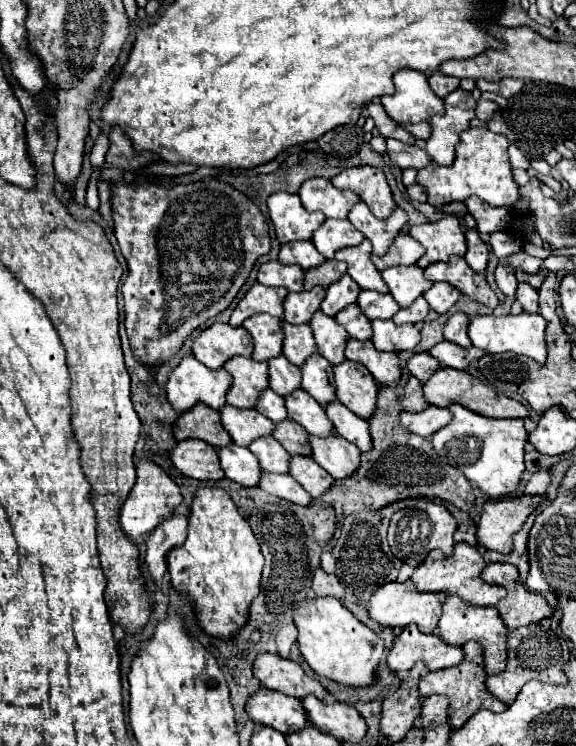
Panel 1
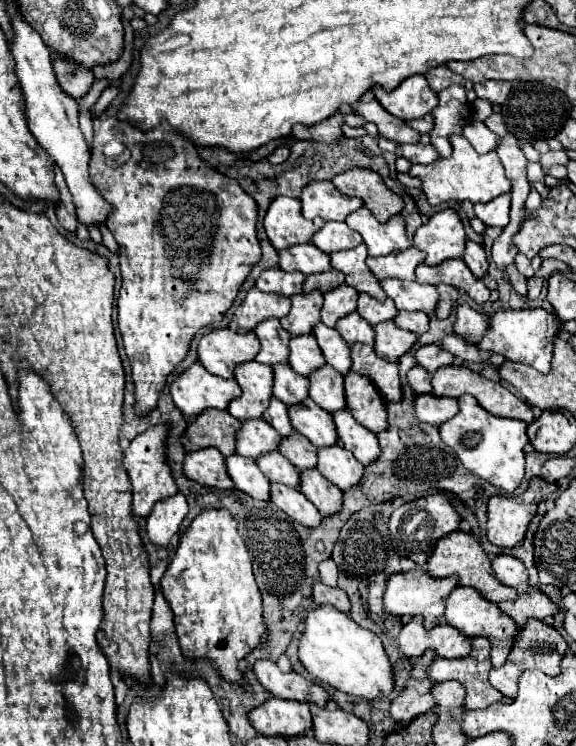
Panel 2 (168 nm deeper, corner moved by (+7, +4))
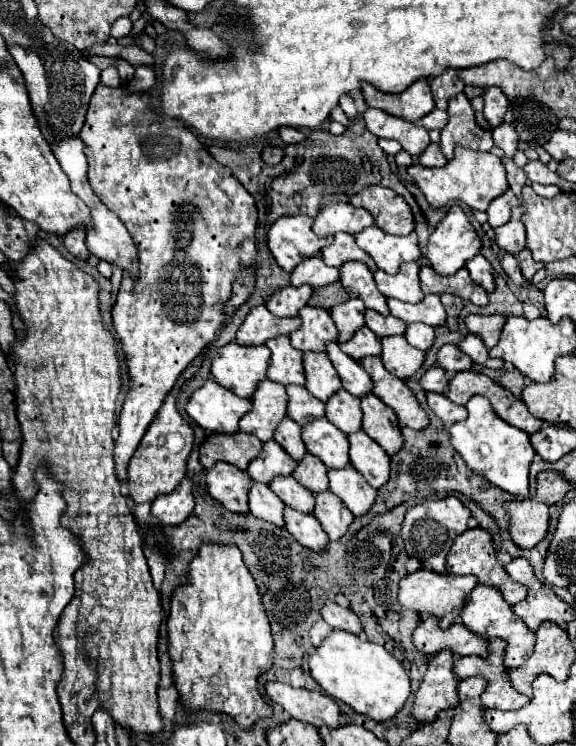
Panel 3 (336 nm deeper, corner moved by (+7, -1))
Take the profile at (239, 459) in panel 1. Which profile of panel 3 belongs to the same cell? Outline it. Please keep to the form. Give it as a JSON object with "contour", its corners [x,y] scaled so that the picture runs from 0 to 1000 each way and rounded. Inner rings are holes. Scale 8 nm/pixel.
{"contour":[[[436,642],[432,653],[432,685],[443,693],[453,693],[460,698],[470,698],[474,704],[491,704],[491,674],[481,669],[481,664],[460,650],[443,642]]]}

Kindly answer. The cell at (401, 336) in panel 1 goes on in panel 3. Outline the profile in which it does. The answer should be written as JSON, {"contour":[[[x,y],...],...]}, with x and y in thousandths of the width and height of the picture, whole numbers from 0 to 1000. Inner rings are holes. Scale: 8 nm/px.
{"contour":[[[679,449],[661,454],[665,471],[661,471],[661,484],[668,495],[693,508],[710,508],[720,503],[720,497],[731,492],[738,473],[731,468],[714,465],[700,449]]]}

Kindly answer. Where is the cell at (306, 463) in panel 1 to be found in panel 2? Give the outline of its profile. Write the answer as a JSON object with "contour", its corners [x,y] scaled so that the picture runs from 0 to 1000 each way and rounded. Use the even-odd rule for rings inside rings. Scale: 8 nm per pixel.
{"contour":[[[554,630],[523,633],[523,660],[564,694],[592,684],[595,660],[585,651],[578,651],[568,641],[561,641]]]}

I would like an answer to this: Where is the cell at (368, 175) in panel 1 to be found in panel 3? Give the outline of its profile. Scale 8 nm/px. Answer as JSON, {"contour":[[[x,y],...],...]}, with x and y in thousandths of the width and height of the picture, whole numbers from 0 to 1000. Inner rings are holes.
{"contour":[[[641,248],[627,259],[613,261],[606,269],[616,277],[637,280],[648,288],[651,302],[668,312],[710,315],[717,310],[717,286],[710,283],[703,267],[682,253]]]}

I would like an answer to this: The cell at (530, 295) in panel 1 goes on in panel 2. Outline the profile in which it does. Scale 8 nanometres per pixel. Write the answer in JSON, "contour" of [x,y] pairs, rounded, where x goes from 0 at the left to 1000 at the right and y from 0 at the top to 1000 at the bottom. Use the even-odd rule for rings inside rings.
{"contour":[[[894,354],[880,357],[880,370],[884,370],[884,378],[894,386],[894,391],[905,394],[905,397],[911,397],[915,394],[915,373],[908,367],[901,367],[901,362],[894,359]]]}

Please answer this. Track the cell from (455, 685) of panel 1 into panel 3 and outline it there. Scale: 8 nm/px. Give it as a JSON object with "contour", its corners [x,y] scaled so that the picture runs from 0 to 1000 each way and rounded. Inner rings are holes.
{"contour":[[[849,857],[845,865],[845,881],[797,881],[786,891],[786,905],[793,910],[811,908],[835,908],[845,913],[842,926],[835,929],[835,942],[842,950],[905,950],[911,942],[918,942],[918,934],[891,926],[880,897],[873,891],[873,857]]]}

